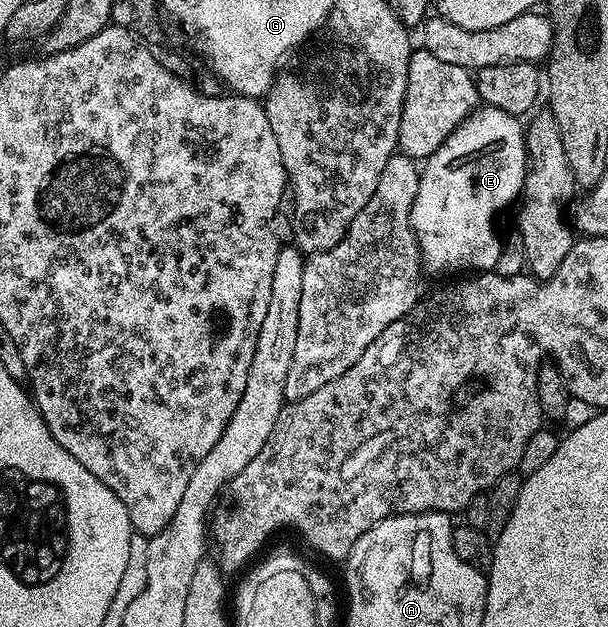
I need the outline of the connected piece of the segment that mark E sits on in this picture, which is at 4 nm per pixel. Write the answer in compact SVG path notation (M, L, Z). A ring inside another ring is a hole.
M484 105L478 106L454 129L451 137L447 137L447 141L443 141L443 145L439 145L439 149L435 149L435 153L431 153L431 157L424 160L423 166L420 168L419 193L415 193L415 201L409 214L409 222L413 224L413 232L417 238L417 244L421 246L421 262L426 272L434 271L437 275L445 275L448 271L461 271L457 273L489 273L496 268L503 243L502 240L493 239L497 235L496 229L493 228L493 216L496 215L497 211L503 210L513 198L516 200L522 194L525 172L527 170L525 127L521 125L517 127L517 123L519 123L518 116L511 113L503 113L503 109L495 109L494 107L486 107Z

